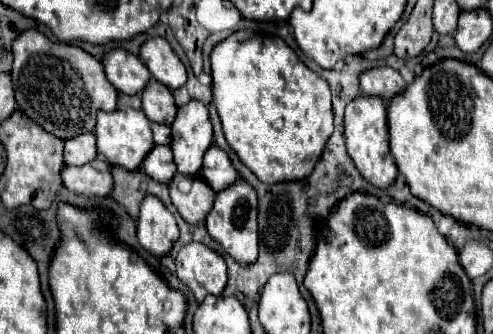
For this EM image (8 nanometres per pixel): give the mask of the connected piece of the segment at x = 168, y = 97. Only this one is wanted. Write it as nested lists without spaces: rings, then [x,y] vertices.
[[[152,78],[148,88],[142,92],[142,112],[146,114],[146,118],[150,122],[170,126],[174,122],[174,118],[176,118],[178,108],[174,104],[172,92],[164,84],[158,84]]]

